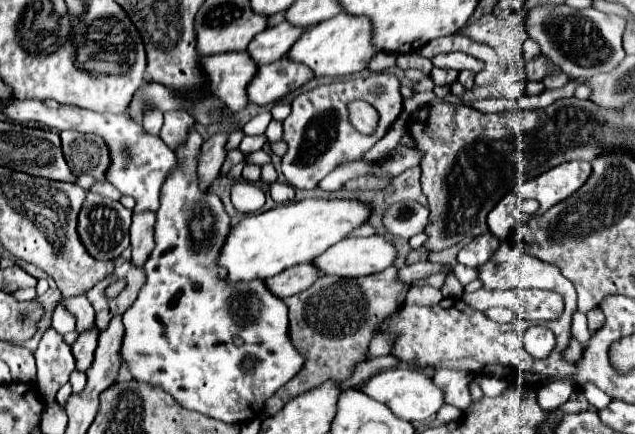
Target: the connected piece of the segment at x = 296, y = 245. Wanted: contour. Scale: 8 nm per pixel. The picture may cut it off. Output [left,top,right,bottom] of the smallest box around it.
[218,198,372,282]

